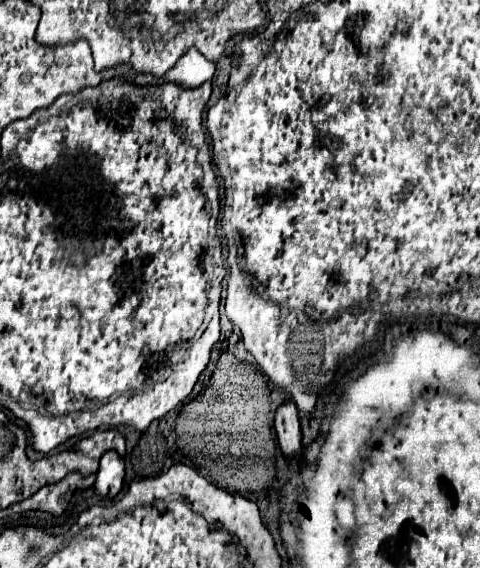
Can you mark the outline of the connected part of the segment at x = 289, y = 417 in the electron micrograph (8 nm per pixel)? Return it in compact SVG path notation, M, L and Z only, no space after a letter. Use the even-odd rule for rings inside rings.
M284 402L276 410L274 428L278 436L278 444L286 456L300 456L302 454L302 430L300 430L300 418L298 410L292 402Z

